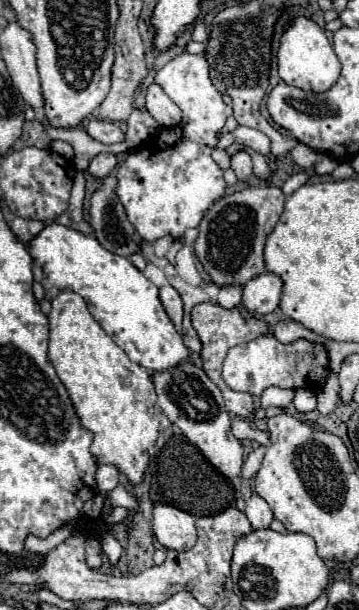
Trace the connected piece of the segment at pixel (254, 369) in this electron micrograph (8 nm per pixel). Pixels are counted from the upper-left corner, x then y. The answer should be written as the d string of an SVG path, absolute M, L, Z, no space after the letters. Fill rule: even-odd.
M272 334L234 346L228 352L222 368L222 378L232 390L248 392L252 396L260 396L270 386L292 390L308 388L312 392L318 392L324 386L328 374L330 374L328 352L322 344L314 344L302 338L292 344L280 344Z

